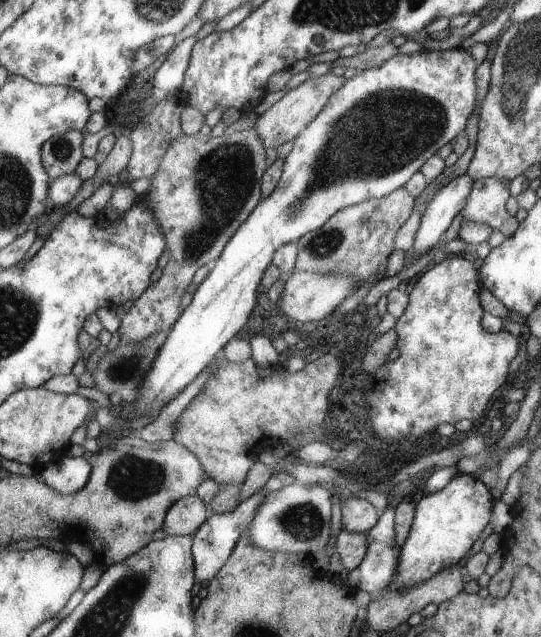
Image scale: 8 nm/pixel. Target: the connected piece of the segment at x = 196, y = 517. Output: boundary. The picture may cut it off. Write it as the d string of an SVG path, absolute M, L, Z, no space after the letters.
M195 494L179 499L170 506L163 530L168 535L192 537L205 520L207 520L205 502Z

